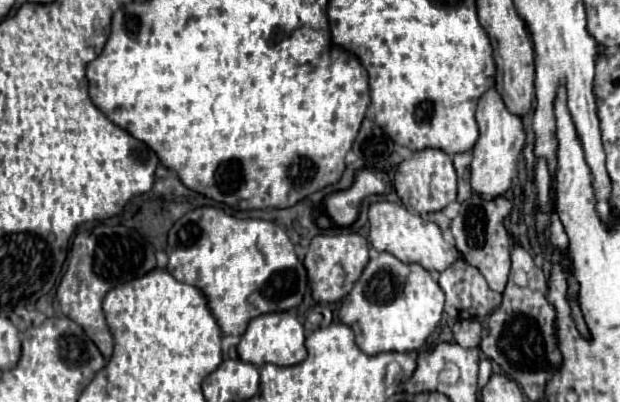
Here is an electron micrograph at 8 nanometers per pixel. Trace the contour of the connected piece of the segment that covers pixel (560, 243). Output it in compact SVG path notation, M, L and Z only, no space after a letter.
M552 215L552 225L550 225L550 235L548 235L548 239L550 239L550 243L556 245L560 251L564 251L564 249L568 247L568 237L566 237L566 233L564 233L564 229L562 229L562 223L560 223L560 219L558 219L556 215Z

